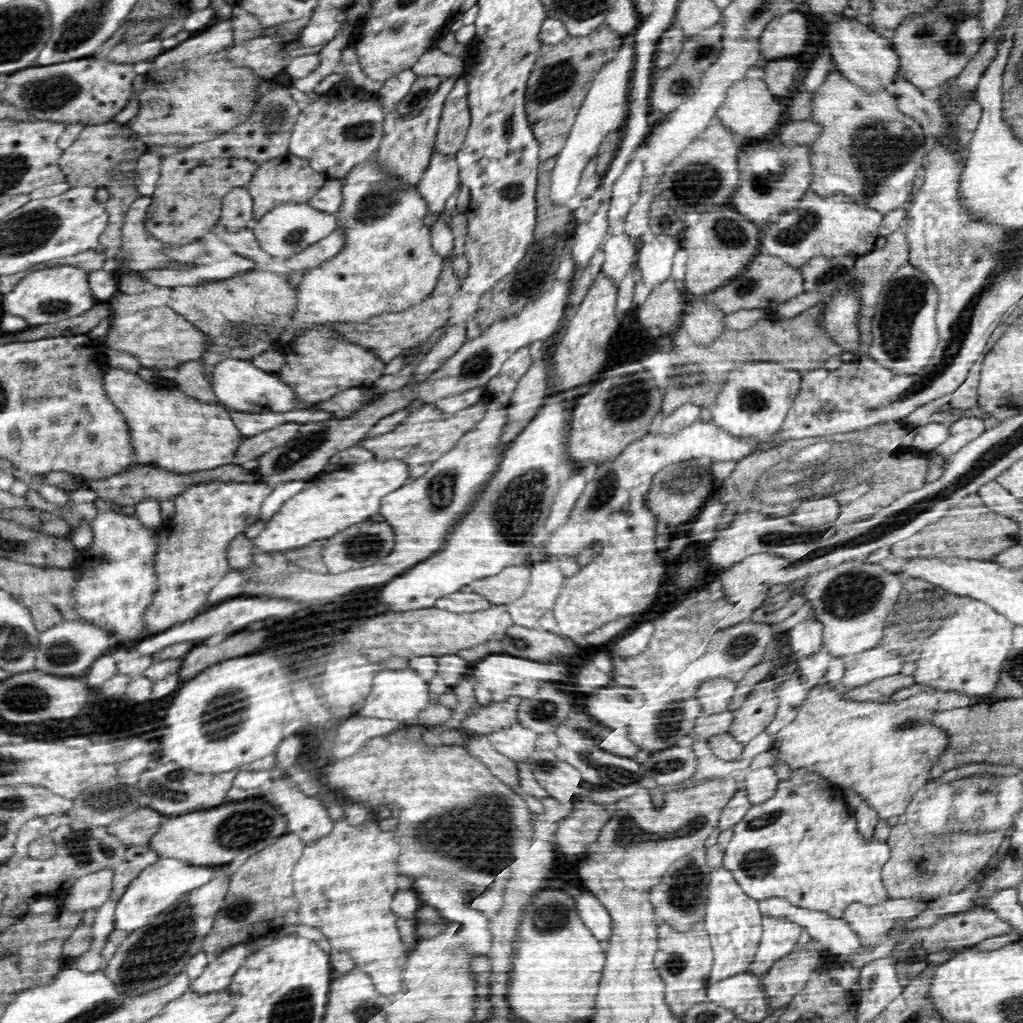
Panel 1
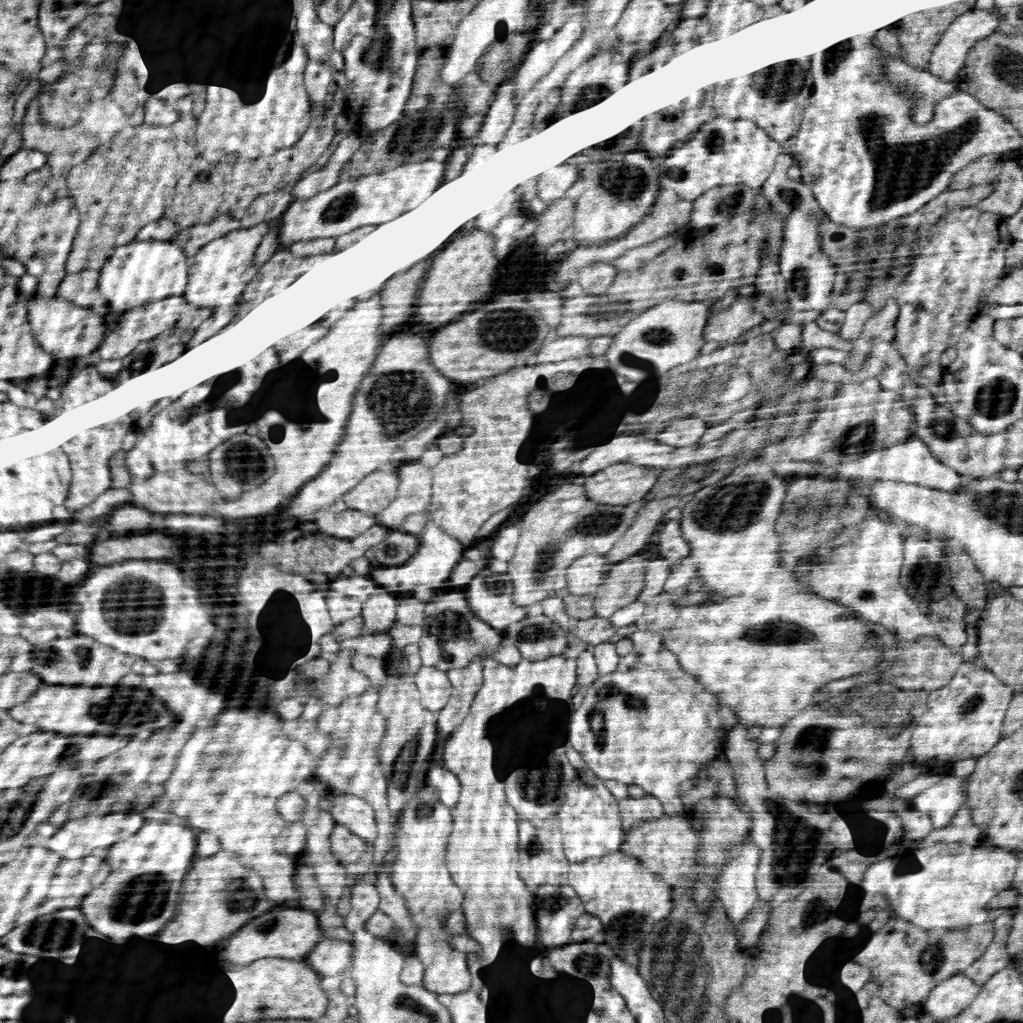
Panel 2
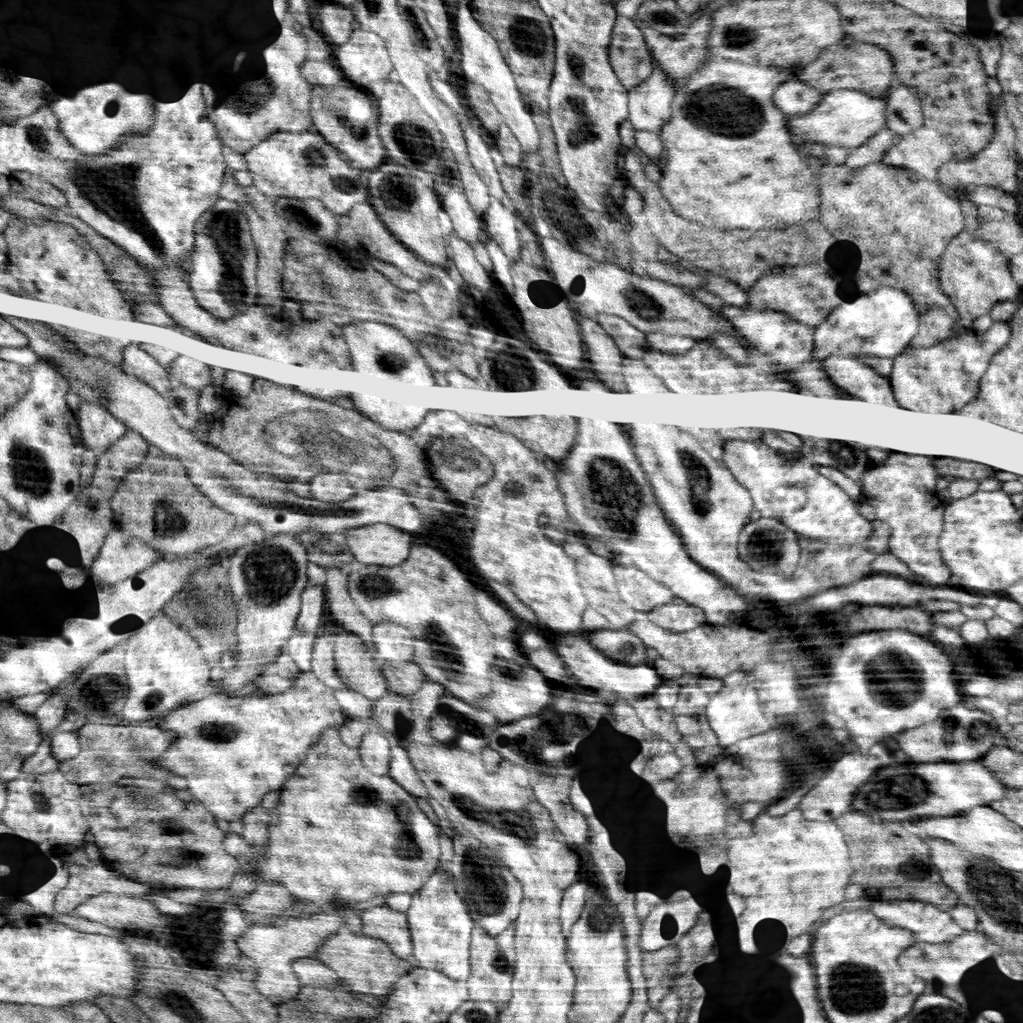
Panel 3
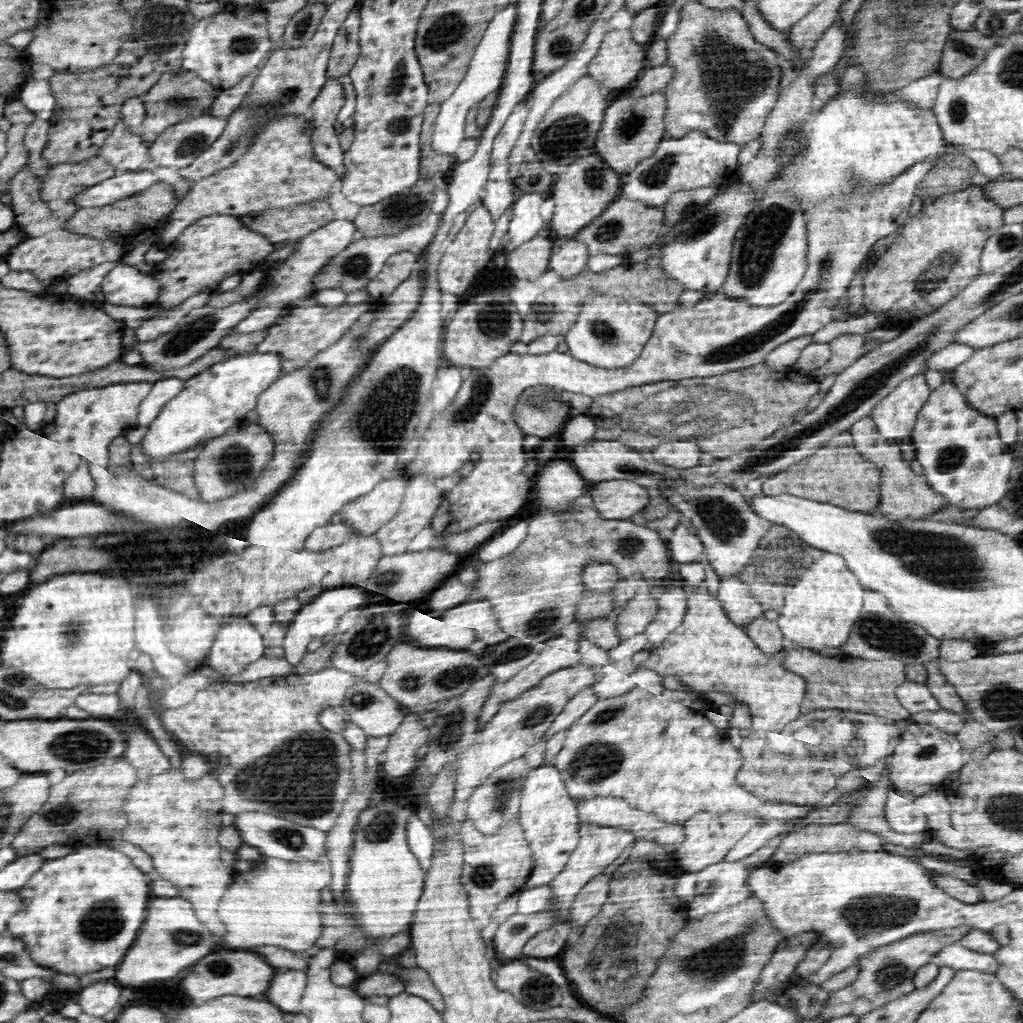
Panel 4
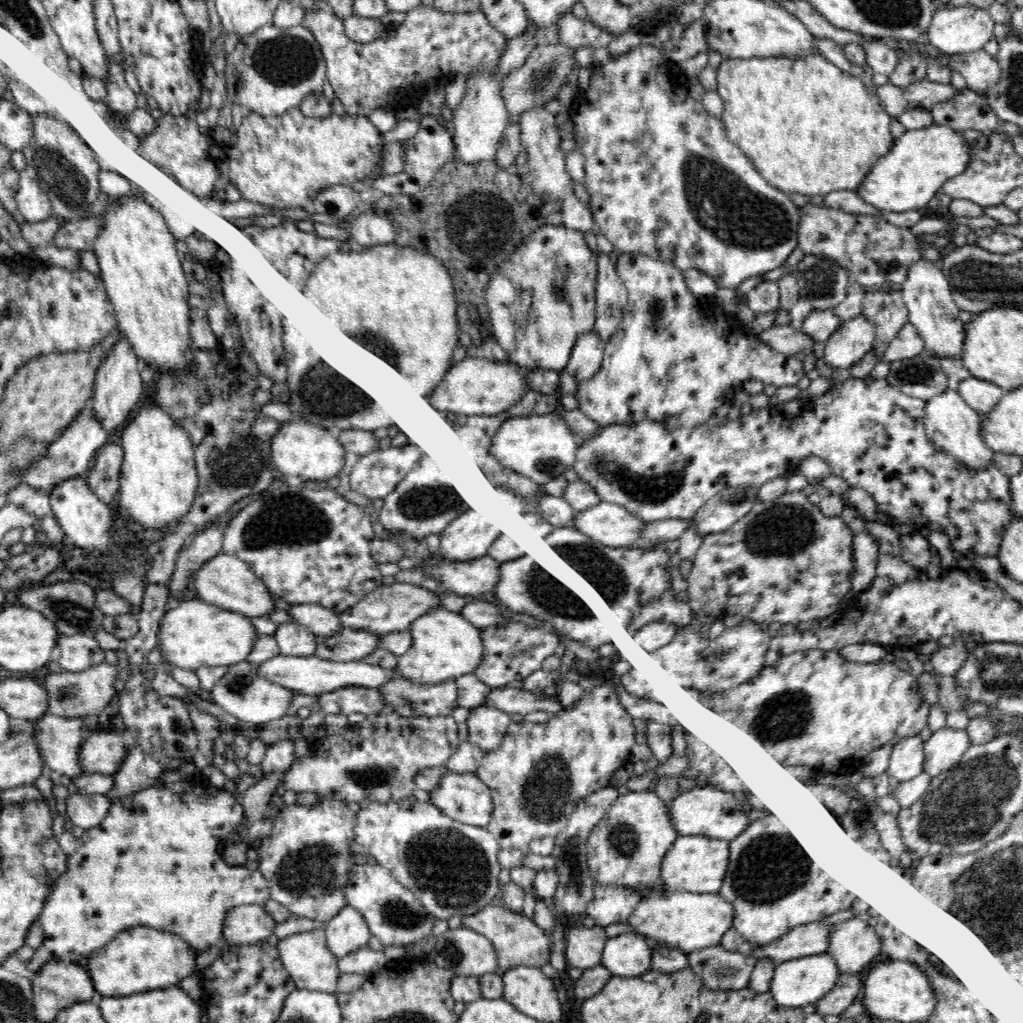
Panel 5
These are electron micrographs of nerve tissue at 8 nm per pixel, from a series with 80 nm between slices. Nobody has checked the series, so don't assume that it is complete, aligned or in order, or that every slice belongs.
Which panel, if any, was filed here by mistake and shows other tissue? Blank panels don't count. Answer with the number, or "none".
5

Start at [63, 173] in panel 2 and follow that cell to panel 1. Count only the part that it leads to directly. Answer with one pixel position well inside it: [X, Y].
[141, 252]

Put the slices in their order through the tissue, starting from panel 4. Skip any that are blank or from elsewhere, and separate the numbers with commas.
4, 1, 3, 2

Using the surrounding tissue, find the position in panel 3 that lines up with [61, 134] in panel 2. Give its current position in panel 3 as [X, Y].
[972, 170]

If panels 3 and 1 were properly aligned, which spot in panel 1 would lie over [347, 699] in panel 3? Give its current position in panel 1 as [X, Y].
[774, 734]

